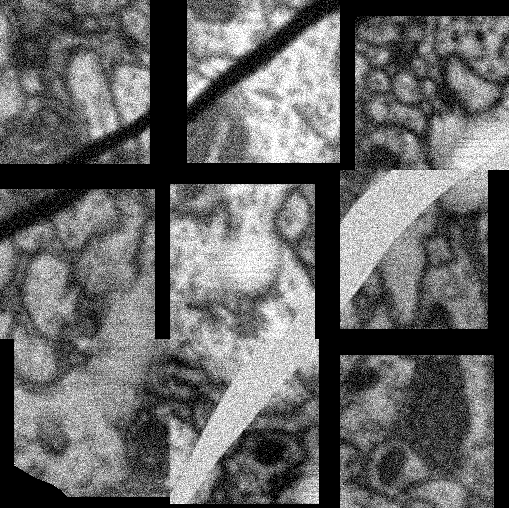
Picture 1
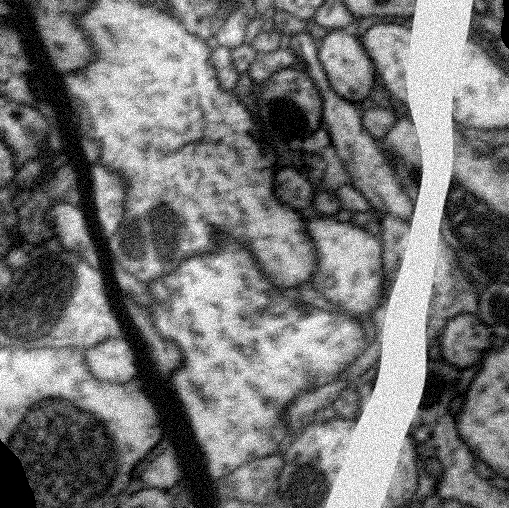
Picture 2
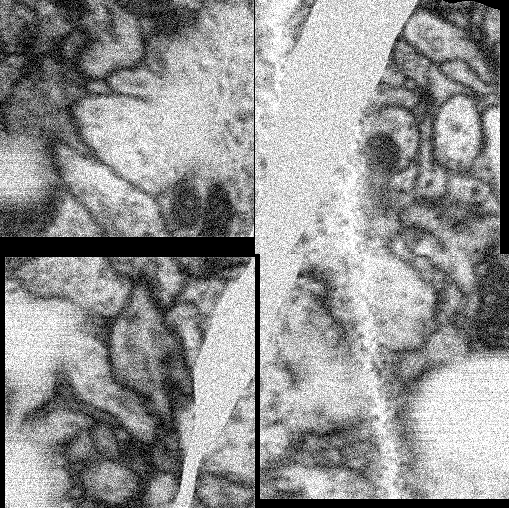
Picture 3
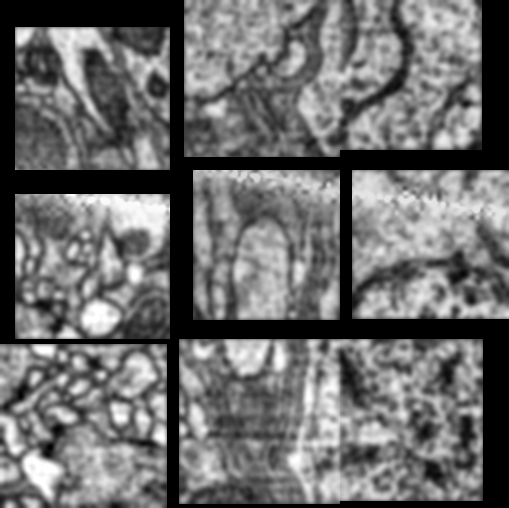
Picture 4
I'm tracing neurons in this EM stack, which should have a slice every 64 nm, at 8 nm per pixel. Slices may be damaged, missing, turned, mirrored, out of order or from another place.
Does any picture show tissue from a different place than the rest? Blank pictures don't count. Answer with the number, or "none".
4

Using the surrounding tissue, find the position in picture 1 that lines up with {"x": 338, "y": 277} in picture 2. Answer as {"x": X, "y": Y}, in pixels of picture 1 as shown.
{"x": 276, "y": 328}

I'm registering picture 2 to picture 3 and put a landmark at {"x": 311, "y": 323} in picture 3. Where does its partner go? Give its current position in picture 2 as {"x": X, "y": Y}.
{"x": 254, "y": 304}

